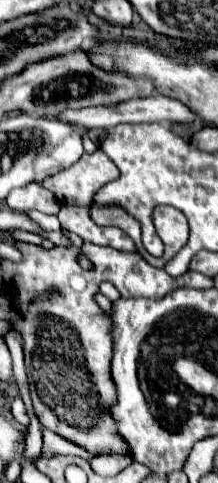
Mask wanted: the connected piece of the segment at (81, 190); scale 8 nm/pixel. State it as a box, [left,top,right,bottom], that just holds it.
[38,151,118,205]

